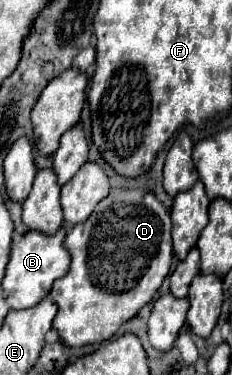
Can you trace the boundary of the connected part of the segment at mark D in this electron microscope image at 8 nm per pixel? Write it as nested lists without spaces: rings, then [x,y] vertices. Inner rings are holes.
[[[115,188],[85,222],[73,226],[67,232],[65,248],[71,254],[71,268],[63,278],[55,280],[49,292],[49,296],[57,304],[57,316],[53,318],[53,328],[59,332],[59,338],[69,346],[103,342],[109,340],[125,320],[133,318],[143,304],[151,302],[163,278],[169,274],[173,258],[171,218],[167,208],[157,200],[155,194],[145,192],[141,188],[133,190]]]

